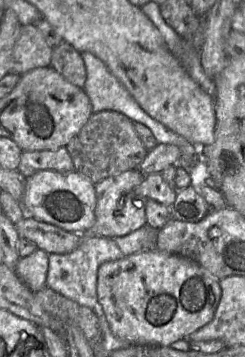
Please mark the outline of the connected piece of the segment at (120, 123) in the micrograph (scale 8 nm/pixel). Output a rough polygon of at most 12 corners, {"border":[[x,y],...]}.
{"border":[[92,113],[67,143],[94,184],[138,168],[148,152],[134,122]]}

